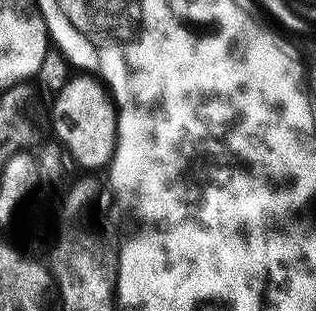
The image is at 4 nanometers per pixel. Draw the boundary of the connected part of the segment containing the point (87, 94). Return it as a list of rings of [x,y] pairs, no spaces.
[[[70,75],[69,81],[56,92],[53,100],[53,132],[68,159],[81,168],[104,169],[113,158],[117,145],[117,107],[108,88],[95,76]]]

